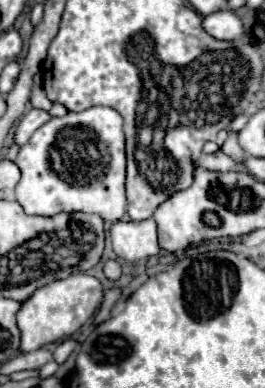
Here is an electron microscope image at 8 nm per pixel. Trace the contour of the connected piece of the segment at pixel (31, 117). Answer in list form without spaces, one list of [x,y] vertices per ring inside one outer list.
[[[32,108],[32,110],[18,122],[18,128],[16,128],[16,144],[24,146],[24,144],[30,140],[30,136],[32,136],[42,124],[46,124],[50,118],[52,118],[50,112]]]

